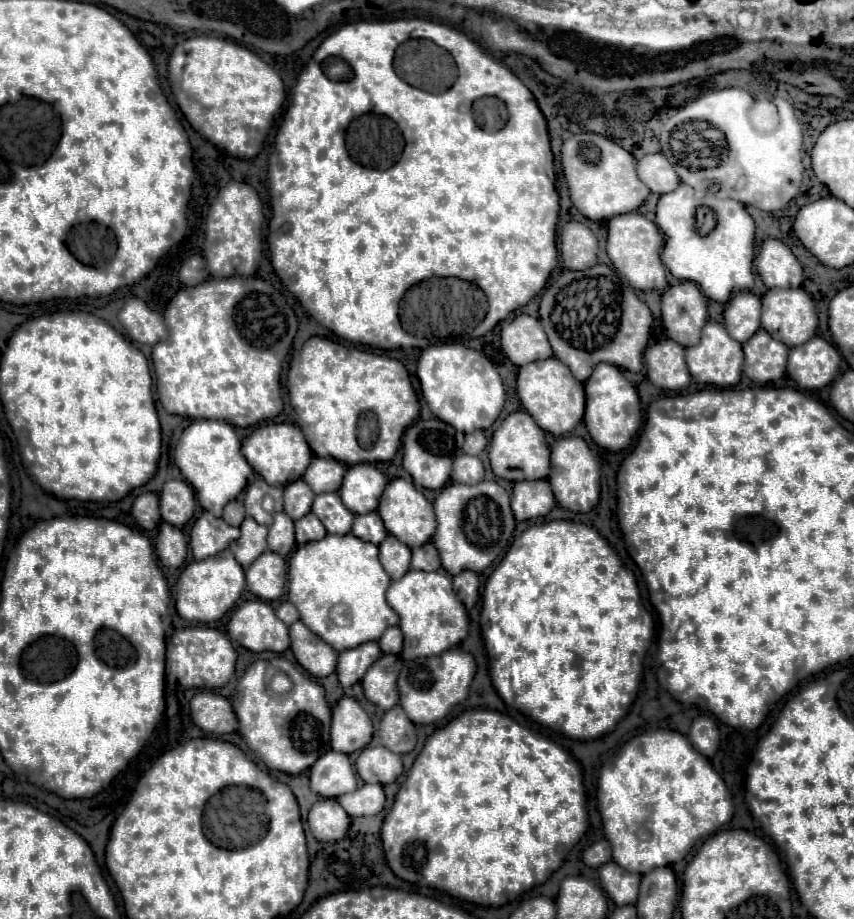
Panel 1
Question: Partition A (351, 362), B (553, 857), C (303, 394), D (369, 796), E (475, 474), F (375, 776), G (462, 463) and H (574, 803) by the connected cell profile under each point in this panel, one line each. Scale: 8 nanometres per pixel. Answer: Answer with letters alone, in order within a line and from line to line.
A C
B H
D
E G
F

